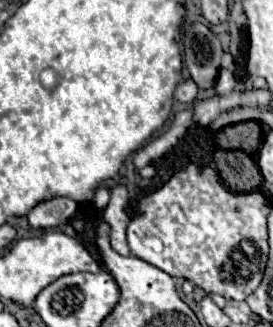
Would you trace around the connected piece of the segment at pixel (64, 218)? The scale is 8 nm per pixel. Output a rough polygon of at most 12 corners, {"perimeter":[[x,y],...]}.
{"perimeter":[[70,198],[40,202],[28,214],[34,230],[66,224],[78,210]]}

